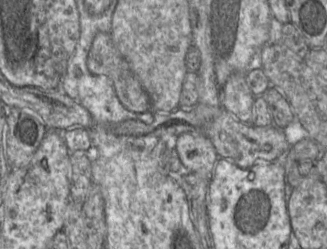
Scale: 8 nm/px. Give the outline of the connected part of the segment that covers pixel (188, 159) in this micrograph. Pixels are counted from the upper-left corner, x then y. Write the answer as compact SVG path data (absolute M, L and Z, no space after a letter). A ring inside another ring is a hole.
M184 132L174 140L174 147L184 167L199 176L211 178L219 156L211 140L202 132Z

